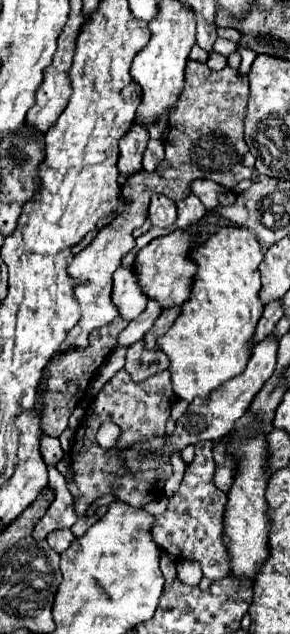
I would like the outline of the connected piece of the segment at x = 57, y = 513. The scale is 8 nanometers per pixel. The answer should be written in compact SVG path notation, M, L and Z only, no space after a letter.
M48 468L49 484L55 489L55 501L49 505L47 515L43 519L39 519L39 523L33 529L33 539L43 541L49 533L57 531L57 529L65 529L71 527L77 521L75 509L73 509L73 497L67 489L65 477L55 469Z

